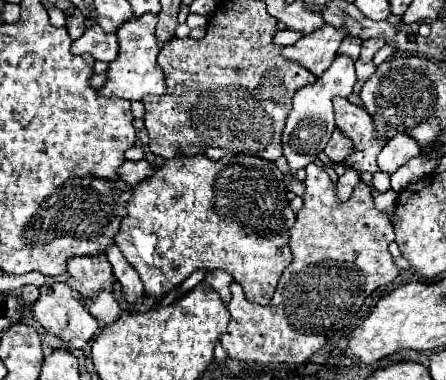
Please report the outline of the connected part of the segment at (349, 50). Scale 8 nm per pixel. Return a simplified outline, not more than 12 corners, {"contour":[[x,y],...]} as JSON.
{"contour":[[346,35],[338,55],[356,61],[362,39]]}

